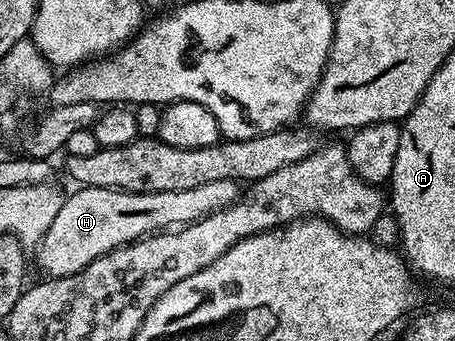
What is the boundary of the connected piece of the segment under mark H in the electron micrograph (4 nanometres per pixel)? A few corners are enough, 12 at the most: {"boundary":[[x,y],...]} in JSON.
{"boundary":[[235,179],[174,193],[83,187],[38,245],[49,279],[241,198]]}

